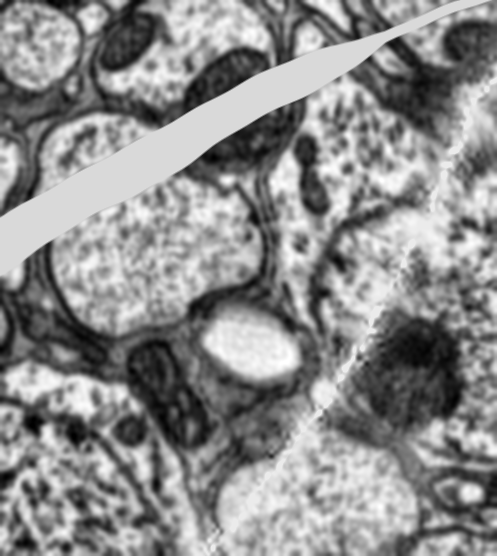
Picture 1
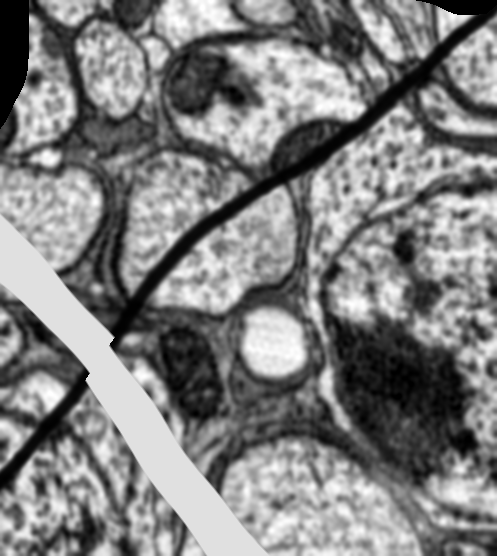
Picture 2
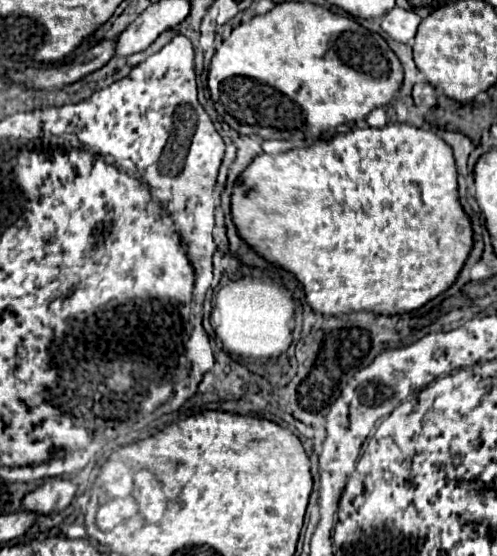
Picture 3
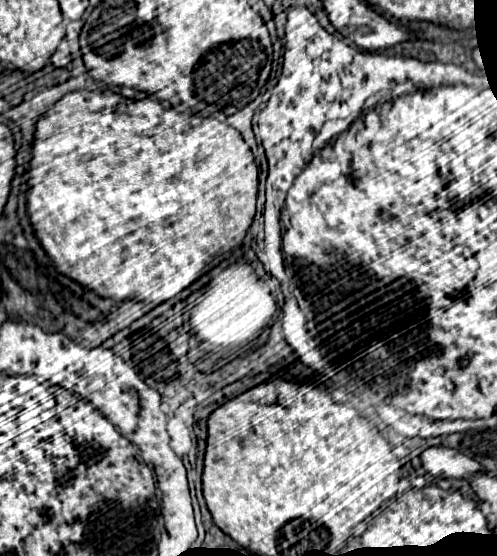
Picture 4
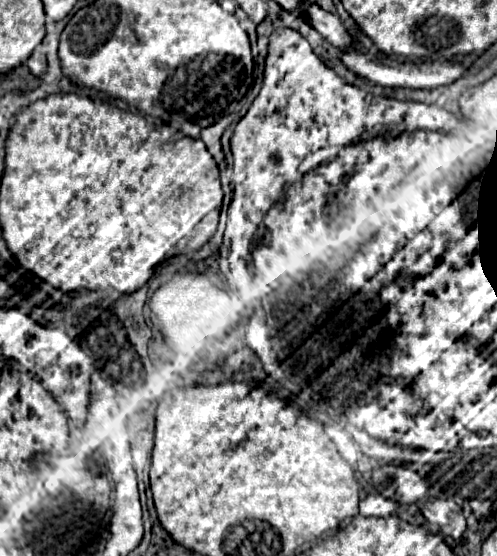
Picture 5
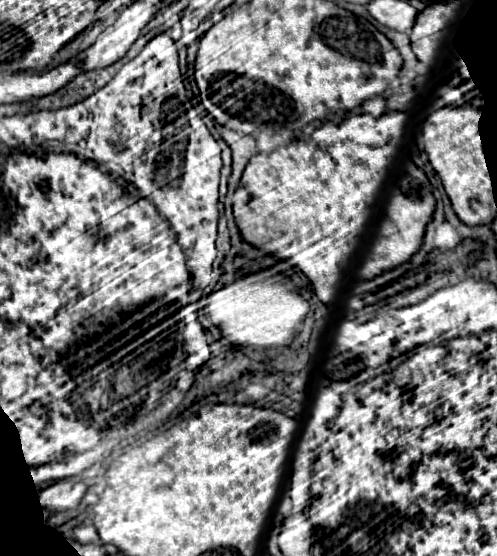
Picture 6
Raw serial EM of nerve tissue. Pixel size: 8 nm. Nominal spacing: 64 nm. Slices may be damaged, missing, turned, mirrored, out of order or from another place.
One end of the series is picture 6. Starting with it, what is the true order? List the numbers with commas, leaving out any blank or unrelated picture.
6, 3, 1, 5, 2, 4

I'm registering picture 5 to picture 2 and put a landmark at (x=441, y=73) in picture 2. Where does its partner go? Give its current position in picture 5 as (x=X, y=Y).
(x=350, y=25)

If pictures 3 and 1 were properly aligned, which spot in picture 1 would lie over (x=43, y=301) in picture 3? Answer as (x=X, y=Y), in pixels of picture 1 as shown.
(x=466, y=312)

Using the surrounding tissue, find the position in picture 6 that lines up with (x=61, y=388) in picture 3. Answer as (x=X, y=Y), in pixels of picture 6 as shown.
(x=73, y=394)

